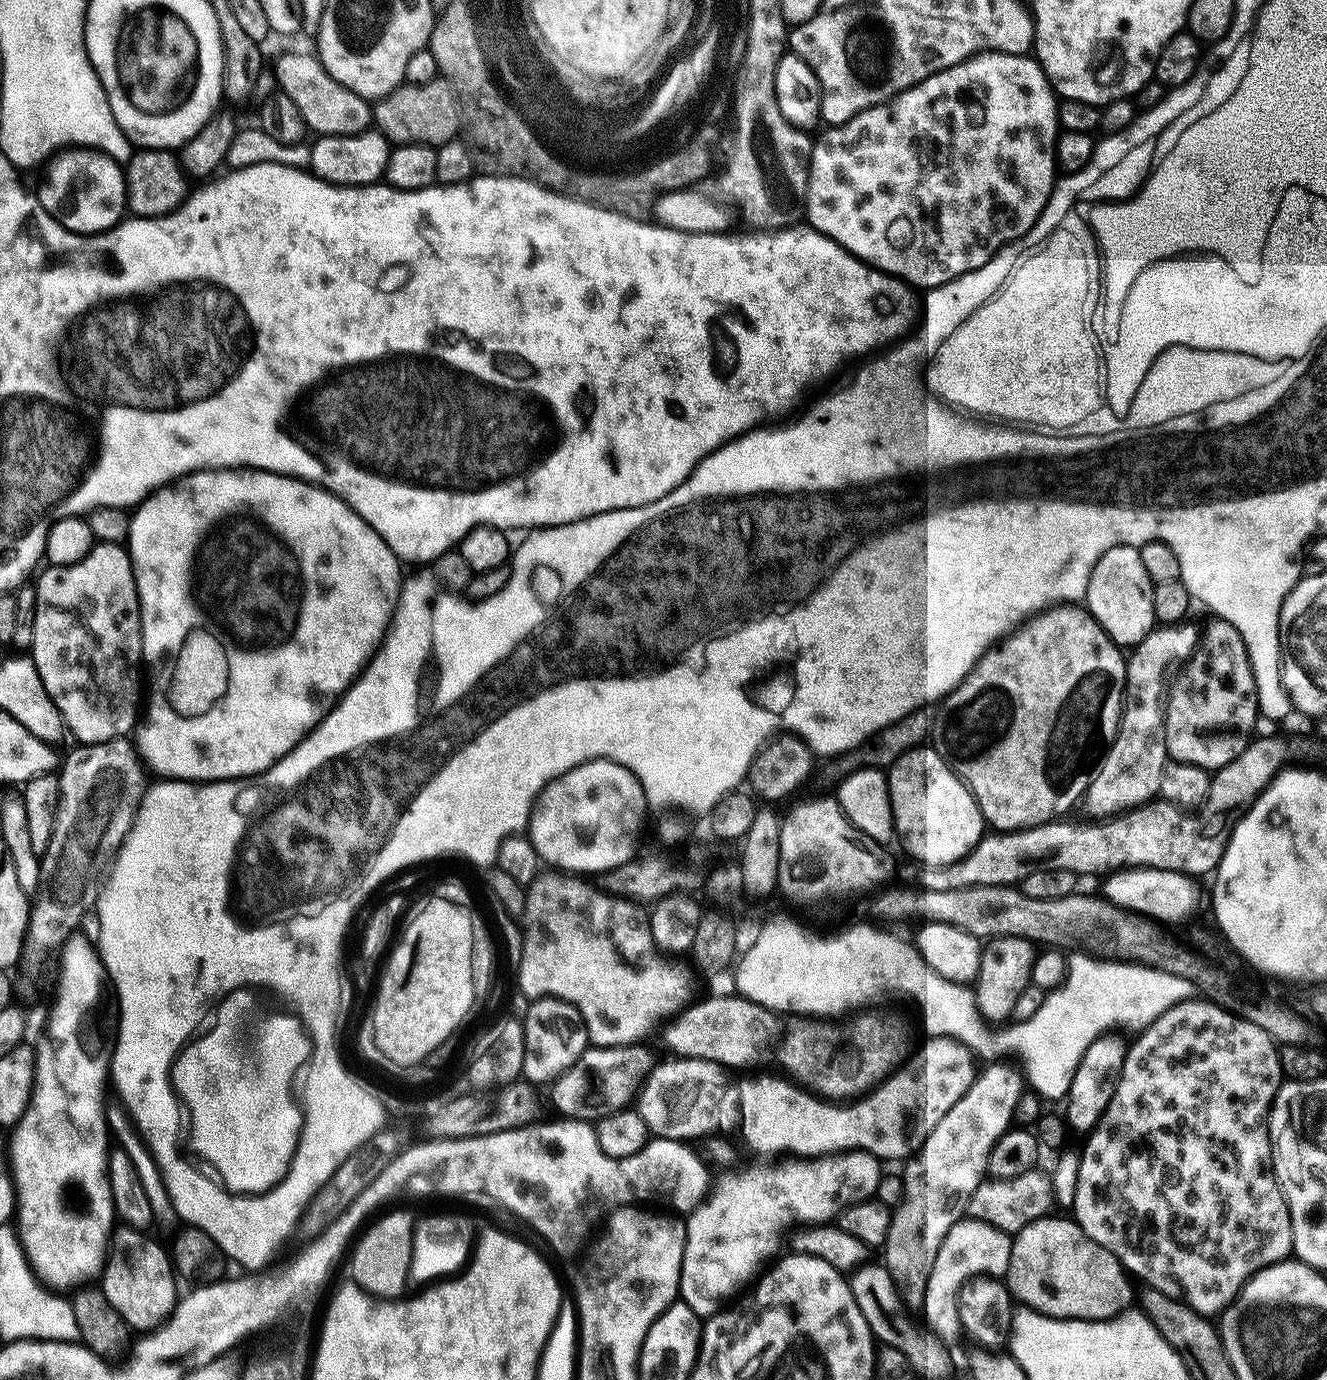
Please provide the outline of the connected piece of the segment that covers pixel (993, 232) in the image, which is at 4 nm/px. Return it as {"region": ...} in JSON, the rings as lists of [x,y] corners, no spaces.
{"region":[[[981,52],[969,60],[963,60],[961,64],[927,76],[923,82],[901,92],[887,104],[874,106],[850,122],[824,131],[828,132],[822,133],[820,140],[818,136],[812,147],[812,163],[808,168],[807,223],[822,235],[838,242],[838,246],[845,248],[869,268],[877,268],[887,276],[896,276],[916,290],[937,288],[962,274],[970,274],[970,270],[986,266],[986,262],[990,262],[990,258],[994,258],[1007,244],[1022,239],[1032,229],[1034,222],[1038,222],[1058,179],[1056,140],[1062,131],[1058,96],[1052,81],[1041,70],[1039,60],[1028,54],[1015,56],[1005,52]]]}

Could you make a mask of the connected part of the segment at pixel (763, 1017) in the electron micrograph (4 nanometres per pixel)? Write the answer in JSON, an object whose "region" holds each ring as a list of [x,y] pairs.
{"region":[[[712,996],[709,1000],[689,1003],[687,1007],[676,1013],[663,1025],[664,1044],[673,1057],[686,1059],[708,1059],[720,1064],[725,1069],[740,1068],[743,1064],[752,1064],[763,1058],[776,1044],[777,1013],[766,1006],[758,1006],[758,1002],[750,1002],[745,996]]]}

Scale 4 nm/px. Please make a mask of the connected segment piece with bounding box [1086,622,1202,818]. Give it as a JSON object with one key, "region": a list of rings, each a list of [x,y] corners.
{"region":[[[1192,622],[1166,624],[1153,628],[1150,634],[1146,634],[1146,638],[1142,638],[1142,642],[1135,644],[1127,653],[1120,729],[1108,752],[1100,759],[1100,767],[1092,777],[1092,785],[1086,793],[1087,799],[1092,799],[1093,817],[1118,816],[1130,808],[1137,808],[1139,804],[1157,799],[1162,770],[1170,759],[1164,729],[1164,711],[1170,681],[1192,659],[1201,639],[1201,629],[1196,629]]]}

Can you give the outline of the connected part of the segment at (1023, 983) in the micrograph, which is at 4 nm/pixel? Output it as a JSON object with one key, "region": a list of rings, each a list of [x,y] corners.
{"region":[[[998,936],[989,939],[981,947],[980,965],[974,981],[974,991],[976,993],[976,1006],[985,1021],[991,1022],[993,1020],[994,1025],[1000,1026],[1011,1017],[1014,1002],[1018,1002],[1018,994],[1022,994],[1022,990],[1026,990],[1026,986],[1032,982],[1032,967],[1038,955],[1037,949],[1032,948],[1035,948],[1033,941],[1021,936]]]}

